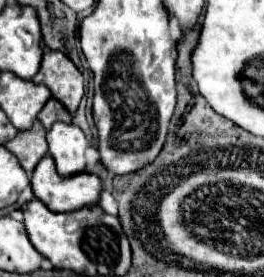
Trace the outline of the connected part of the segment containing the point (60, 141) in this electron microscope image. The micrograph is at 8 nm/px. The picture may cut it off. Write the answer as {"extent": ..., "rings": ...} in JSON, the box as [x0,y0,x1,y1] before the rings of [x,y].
{"extent":[46,122,88,176],"rings":[[[56,122],[46,134],[46,140],[60,176],[72,176],[84,170],[88,140],[78,126]]]}

